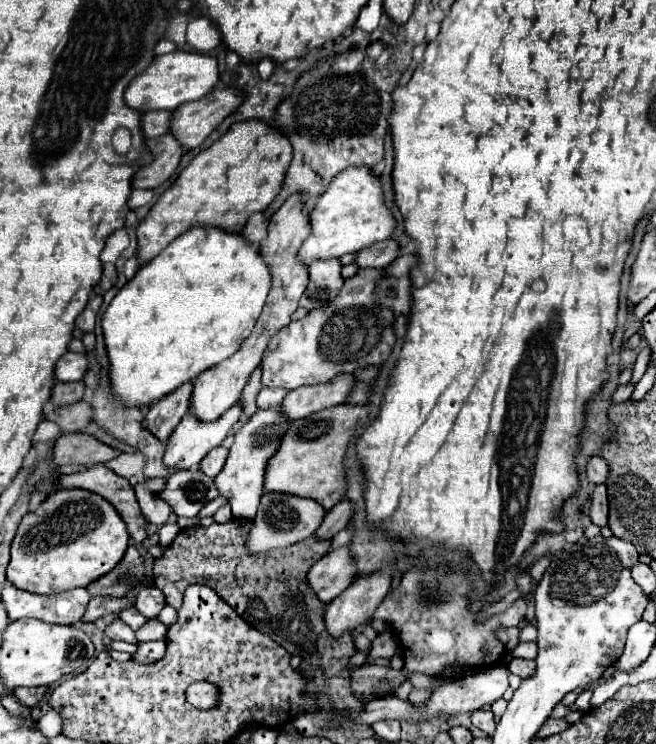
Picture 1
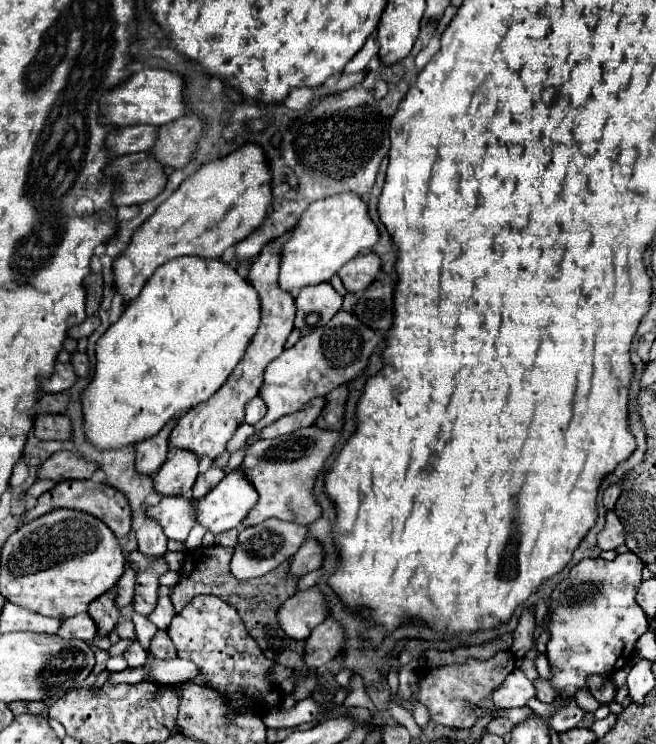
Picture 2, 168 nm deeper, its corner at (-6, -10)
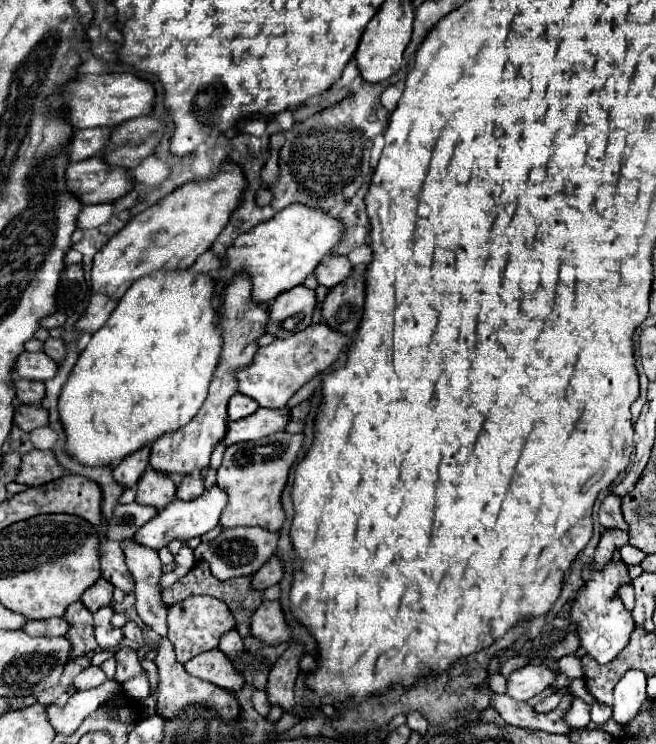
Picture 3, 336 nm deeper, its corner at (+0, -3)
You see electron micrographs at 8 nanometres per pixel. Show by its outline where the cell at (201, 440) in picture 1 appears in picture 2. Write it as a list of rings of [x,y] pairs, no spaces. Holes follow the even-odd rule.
[[[172,448],[168,460],[154,476],[156,492],[164,496],[174,496],[174,494],[188,496],[198,476],[198,464],[200,464],[200,458],[190,450]]]

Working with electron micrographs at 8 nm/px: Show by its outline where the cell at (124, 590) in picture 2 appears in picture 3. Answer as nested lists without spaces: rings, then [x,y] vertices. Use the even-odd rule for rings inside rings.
[[[98,579],[98,583],[94,583],[94,587],[90,587],[80,597],[80,601],[90,613],[96,613],[100,607],[112,603],[112,591],[114,591],[114,587],[110,583],[106,583],[106,579]]]

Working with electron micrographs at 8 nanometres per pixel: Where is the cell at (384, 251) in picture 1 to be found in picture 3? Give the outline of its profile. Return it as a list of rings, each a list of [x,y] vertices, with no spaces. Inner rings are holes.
[[[328,255],[326,259],[320,261],[314,275],[316,275],[318,285],[324,285],[330,289],[330,287],[338,285],[342,279],[346,279],[350,275],[350,271],[352,271],[352,265],[350,265],[348,257]]]

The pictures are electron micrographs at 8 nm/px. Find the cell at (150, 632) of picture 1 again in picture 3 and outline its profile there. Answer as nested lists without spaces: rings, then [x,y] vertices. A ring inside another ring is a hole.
[[[162,639],[158,649],[156,649],[156,667],[158,667],[158,677],[160,677],[160,683],[158,683],[158,689],[156,689],[156,697],[158,697],[158,715],[162,717],[174,717],[178,713],[178,709],[190,705],[190,703],[204,703],[208,705],[220,719],[224,721],[232,721],[238,717],[238,703],[236,699],[232,697],[230,691],[222,689],[222,687],[216,687],[212,683],[206,683],[202,679],[194,679],[192,675],[188,675],[184,671],[184,667],[176,661],[174,657],[174,647],[170,647],[170,641],[168,639]]]

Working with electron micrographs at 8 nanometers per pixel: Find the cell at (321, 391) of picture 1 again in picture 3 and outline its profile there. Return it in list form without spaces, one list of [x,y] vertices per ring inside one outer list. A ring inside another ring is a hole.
[[[258,409],[256,413],[238,419],[238,421],[228,421],[228,431],[224,437],[226,445],[242,443],[242,441],[254,441],[272,433],[278,433],[286,427],[290,421],[290,409]]]

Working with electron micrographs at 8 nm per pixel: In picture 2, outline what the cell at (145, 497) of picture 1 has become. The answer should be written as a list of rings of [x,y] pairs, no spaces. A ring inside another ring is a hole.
[[[144,518],[144,522],[140,524],[138,532],[138,550],[148,554],[148,556],[164,556],[166,554],[166,534],[162,530],[162,526],[154,520],[154,518]]]

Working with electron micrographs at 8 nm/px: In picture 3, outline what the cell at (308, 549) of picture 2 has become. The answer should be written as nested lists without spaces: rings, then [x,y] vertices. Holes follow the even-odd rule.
[[[272,557],[266,565],[262,565],[260,571],[254,573],[252,587],[256,591],[264,591],[264,589],[276,585],[280,579],[282,579],[282,565],[280,565],[280,561],[276,557]]]

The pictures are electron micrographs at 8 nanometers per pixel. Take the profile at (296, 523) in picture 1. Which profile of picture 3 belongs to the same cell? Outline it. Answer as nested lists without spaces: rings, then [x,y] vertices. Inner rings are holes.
[[[238,527],[238,529],[222,531],[210,543],[202,541],[194,549],[194,557],[198,561],[206,561],[210,565],[210,573],[218,581],[226,581],[226,579],[234,579],[234,577],[242,577],[242,575],[254,575],[274,555],[276,541],[278,541],[278,533],[262,531],[260,527]]]

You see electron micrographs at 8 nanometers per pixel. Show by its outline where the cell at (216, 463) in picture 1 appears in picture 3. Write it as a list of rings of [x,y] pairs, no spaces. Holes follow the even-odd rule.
[[[186,475],[186,479],[180,481],[178,489],[176,489],[176,499],[182,501],[192,501],[196,497],[200,497],[204,491],[204,481],[200,475]]]

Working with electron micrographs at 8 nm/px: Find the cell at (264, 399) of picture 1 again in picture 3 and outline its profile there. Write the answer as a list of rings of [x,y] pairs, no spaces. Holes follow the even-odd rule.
[[[234,393],[228,401],[228,419],[230,421],[238,421],[250,413],[254,413],[258,409],[258,403],[242,393]]]

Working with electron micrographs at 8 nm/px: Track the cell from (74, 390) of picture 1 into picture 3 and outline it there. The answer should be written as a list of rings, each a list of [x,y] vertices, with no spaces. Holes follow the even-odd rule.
[[[14,379],[12,381],[16,399],[28,405],[40,405],[40,401],[44,399],[44,383],[38,381],[26,381],[26,379]]]

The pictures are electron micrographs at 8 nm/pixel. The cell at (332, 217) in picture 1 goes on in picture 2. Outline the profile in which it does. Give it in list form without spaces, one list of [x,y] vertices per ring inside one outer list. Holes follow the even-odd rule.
[[[342,192],[332,198],[312,202],[300,218],[294,234],[282,248],[280,286],[290,294],[296,294],[308,284],[328,282],[344,264],[352,258],[366,254],[380,240],[378,226],[372,222],[368,204],[354,192]]]

